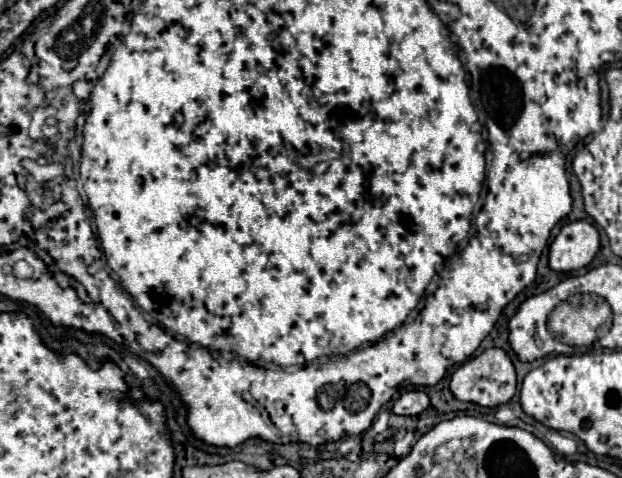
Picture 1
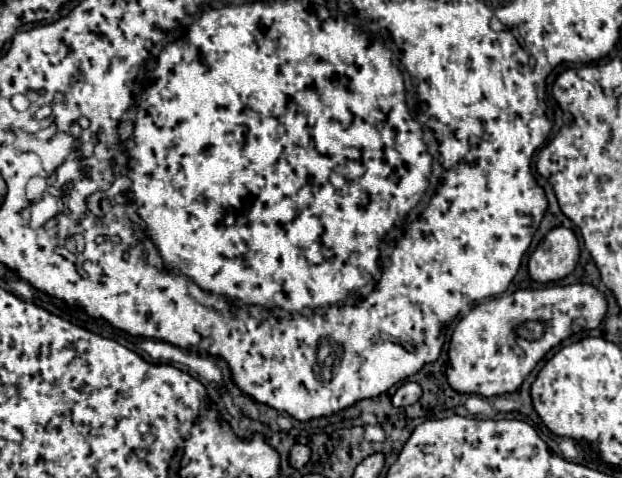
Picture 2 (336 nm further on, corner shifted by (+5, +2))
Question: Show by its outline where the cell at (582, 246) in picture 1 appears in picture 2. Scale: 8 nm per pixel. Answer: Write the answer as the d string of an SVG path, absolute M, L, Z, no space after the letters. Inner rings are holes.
M553 228L529 256L529 276L549 284L569 276L579 260L579 242L569 228Z

